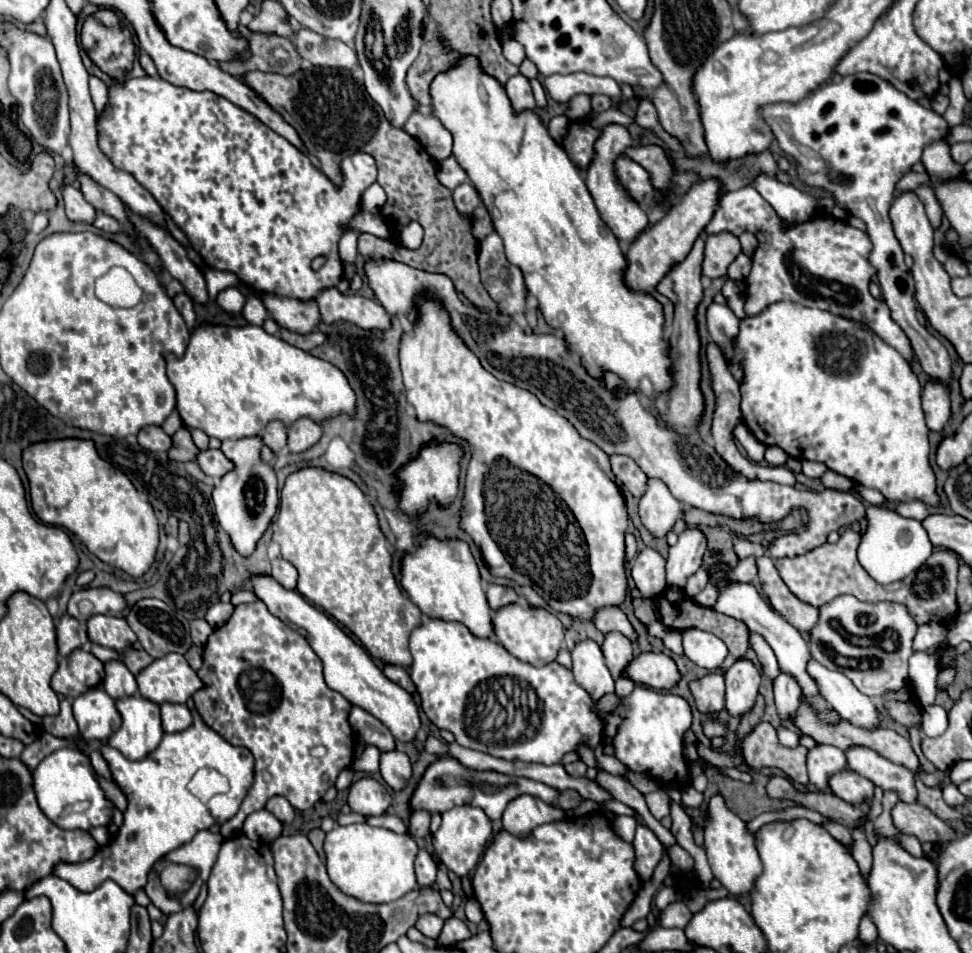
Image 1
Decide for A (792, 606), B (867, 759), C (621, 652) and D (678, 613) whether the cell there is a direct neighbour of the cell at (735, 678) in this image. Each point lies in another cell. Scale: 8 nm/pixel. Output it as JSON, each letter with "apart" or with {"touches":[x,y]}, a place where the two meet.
{"A":"apart","B":"apart","C":"apart","D":{"touches":[733,663]}}

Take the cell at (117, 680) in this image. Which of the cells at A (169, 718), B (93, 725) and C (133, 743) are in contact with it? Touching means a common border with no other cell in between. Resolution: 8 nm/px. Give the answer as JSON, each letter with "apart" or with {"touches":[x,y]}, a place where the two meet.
{"A":"apart","B":{"touches":[107,693]},"C":{"touches":[126,696]}}

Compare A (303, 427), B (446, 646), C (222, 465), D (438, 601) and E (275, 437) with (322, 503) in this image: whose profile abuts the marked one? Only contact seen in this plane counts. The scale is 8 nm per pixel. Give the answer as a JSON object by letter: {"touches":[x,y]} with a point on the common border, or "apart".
{"A":"apart","B":{"touches":[408,642]},"C":"apart","D":{"touches":[410,600]},"E":"apart"}

